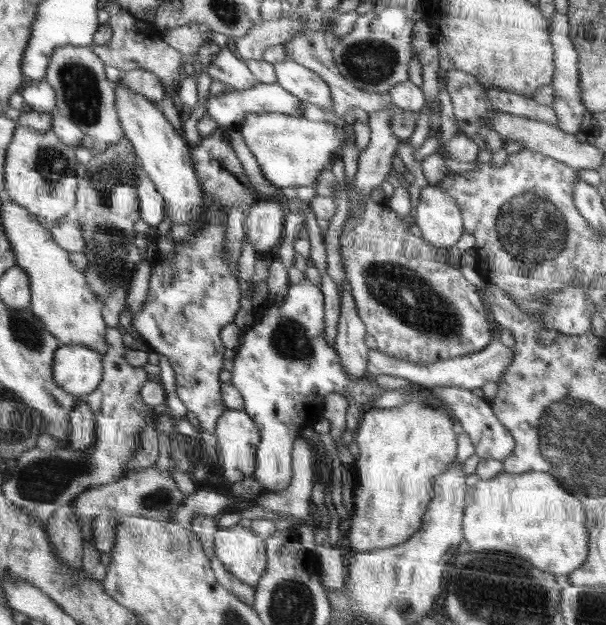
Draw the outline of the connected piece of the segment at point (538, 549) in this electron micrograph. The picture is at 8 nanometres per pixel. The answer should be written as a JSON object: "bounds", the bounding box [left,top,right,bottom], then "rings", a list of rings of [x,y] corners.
{"bounds":[461,471,589,575],"rings":[[[531,471],[523,474],[501,473],[489,480],[479,481],[468,491],[468,503],[464,508],[464,515],[461,522],[464,540],[469,543],[470,550],[473,552],[481,552],[481,550],[505,550],[511,552],[517,557],[528,560],[533,566],[541,568],[541,570],[550,571],[551,574],[567,575],[577,570],[582,562],[585,562],[589,549],[589,535],[586,529],[586,514],[584,513],[581,501],[577,500],[575,495],[565,490],[548,472]]]}

